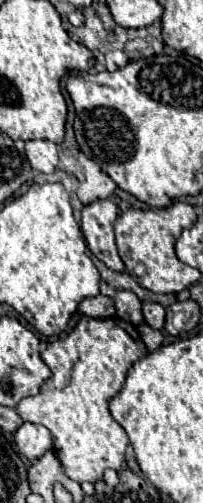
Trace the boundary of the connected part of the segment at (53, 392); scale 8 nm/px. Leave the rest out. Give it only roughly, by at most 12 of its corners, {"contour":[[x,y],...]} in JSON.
{"contour":[[82,316],[16,410],[50,430],[68,478],[121,471],[110,416],[146,354],[134,324]]}

